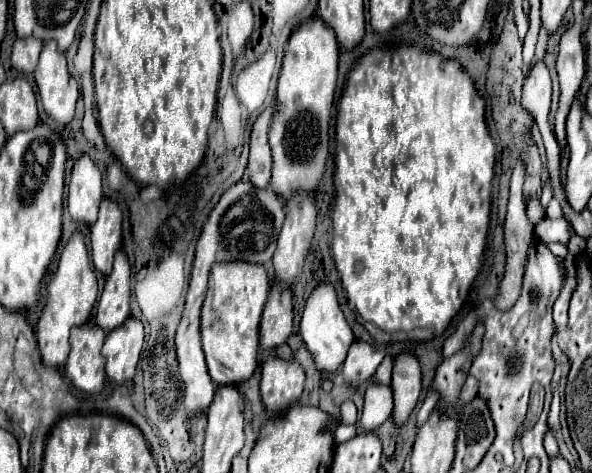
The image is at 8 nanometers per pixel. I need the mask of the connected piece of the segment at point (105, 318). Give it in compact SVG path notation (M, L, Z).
M124 249L116 251L112 275L106 277L104 291L96 307L96 323L108 333L130 317L130 263Z

